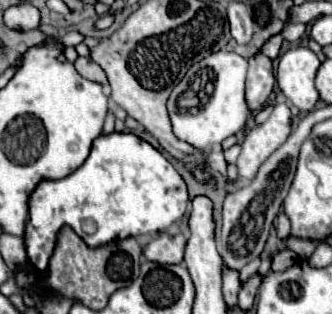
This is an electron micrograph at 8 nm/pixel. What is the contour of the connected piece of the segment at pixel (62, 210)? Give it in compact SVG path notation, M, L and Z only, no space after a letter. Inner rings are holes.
M111 133L111 135L101 135L93 141L91 153L85 159L85 163L73 171L71 175L63 179L45 179L41 181L35 191L29 197L29 221L25 227L25 251L27 251L27 263L33 265L33 269L39 273L39 279L47 279L47 265L55 245L57 245L57 235L61 227L69 225L89 247L101 247L107 245L115 239L127 239L127 237L139 237L147 233L157 233L157 231L167 231L177 223L187 209L189 197L187 197L187 187L181 175L175 171L175 167L147 141L139 139L133 133ZM85 219L95 221L97 231L87 235L81 225Z

